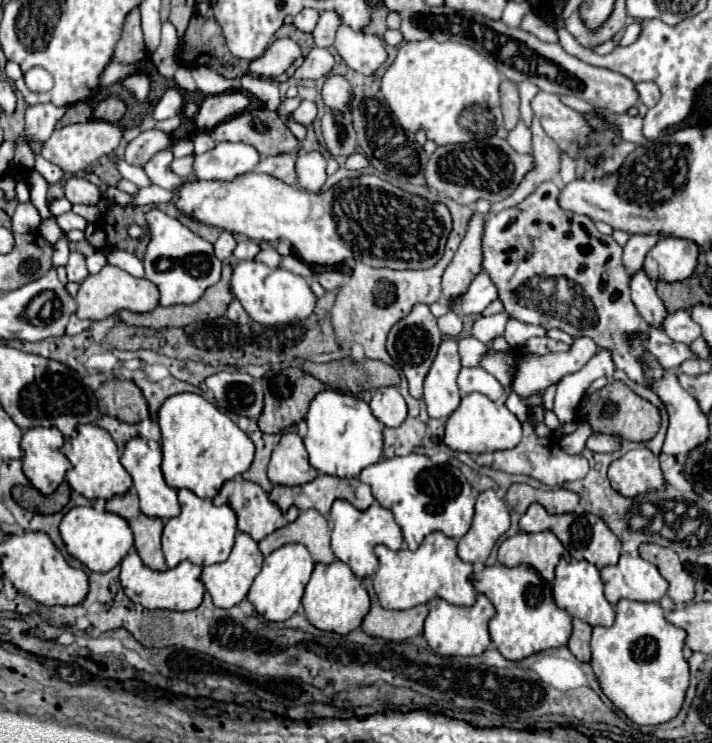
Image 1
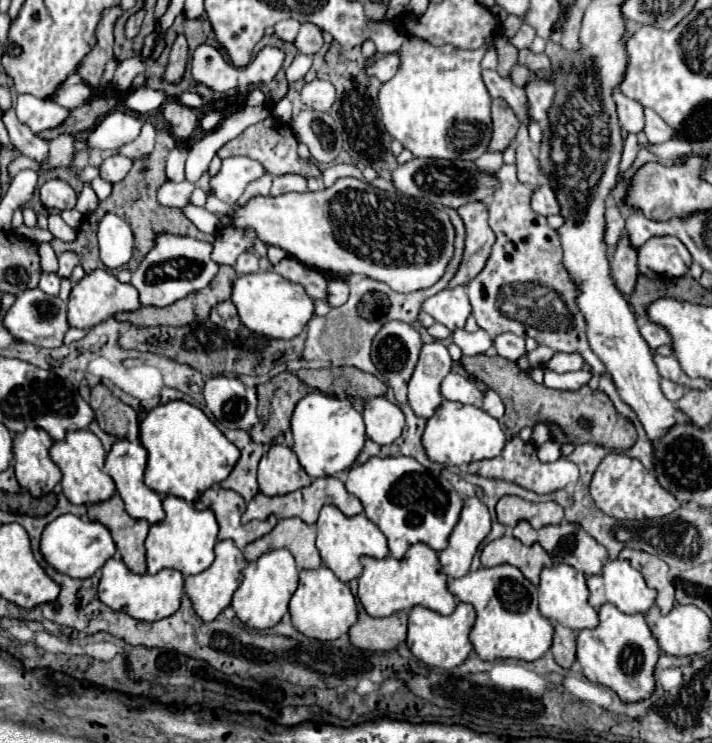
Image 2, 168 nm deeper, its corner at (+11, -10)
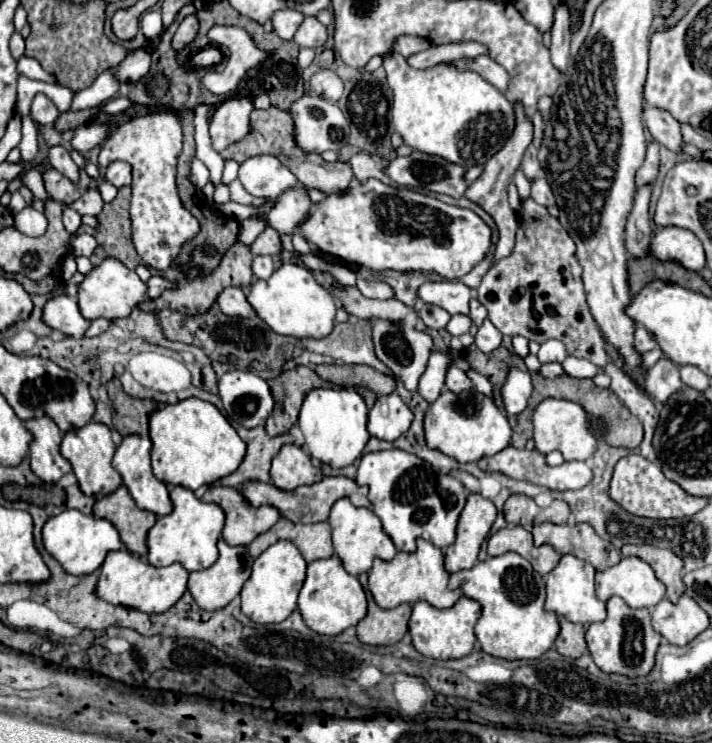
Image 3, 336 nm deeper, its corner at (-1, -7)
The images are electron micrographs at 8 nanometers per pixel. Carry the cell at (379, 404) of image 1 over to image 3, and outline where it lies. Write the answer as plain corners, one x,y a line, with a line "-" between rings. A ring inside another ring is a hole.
390,393
376,399
376,405
368,413
368,431
372,437
384,441
396,441
412,425
412,411
404,405
398,393

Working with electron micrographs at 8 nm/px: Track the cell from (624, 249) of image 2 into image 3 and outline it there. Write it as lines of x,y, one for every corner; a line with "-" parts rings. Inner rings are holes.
646,185
638,189
634,209
626,223
626,251
630,257
644,257
644,253
650,253
650,217
648,217
648,203
650,203
650,191
652,185

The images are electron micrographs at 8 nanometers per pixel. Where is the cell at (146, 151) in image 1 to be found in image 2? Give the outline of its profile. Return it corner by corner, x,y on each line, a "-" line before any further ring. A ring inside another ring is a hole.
114,154
114,156
110,156
110,158
106,158
106,160
102,162
102,166
100,166
100,176
102,176
106,182
116,184
116,182
120,182
120,180
128,174
130,168
132,168
132,160

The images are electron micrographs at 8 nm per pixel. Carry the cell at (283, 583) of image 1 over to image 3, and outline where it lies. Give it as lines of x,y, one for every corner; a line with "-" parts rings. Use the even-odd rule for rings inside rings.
278,541
276,545
270,545
252,567
250,579
242,587
242,613
250,617
254,623
266,625
266,623
282,623
294,609
298,593
304,585
306,577
306,561
292,545
290,541

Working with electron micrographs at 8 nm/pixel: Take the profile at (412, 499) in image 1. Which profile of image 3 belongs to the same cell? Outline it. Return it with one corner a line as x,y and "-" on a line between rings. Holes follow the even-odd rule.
402,449
366,453
360,459
356,483
370,487
368,499
372,509
380,517
384,531
390,535
398,551
414,553
416,539
420,537
440,549
452,545
456,539
456,523
466,505
468,493
456,477
438,473
414,453

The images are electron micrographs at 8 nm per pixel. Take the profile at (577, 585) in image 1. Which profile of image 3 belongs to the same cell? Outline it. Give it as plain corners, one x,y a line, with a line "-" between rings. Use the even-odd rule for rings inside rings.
562,555
556,569
546,575
546,609
580,625
606,619
606,603
602,603
594,593
594,569
586,561
576,559
574,555

